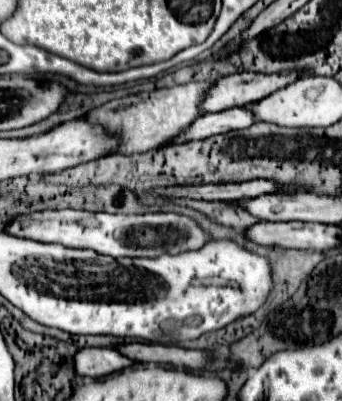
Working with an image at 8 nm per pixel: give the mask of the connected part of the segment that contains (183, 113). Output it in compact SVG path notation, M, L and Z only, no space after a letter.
M212 81L204 83L186 83L186 85L176 85L170 89L156 89L150 93L138 93L138 95L128 95L122 99L112 99L100 107L94 107L80 119L94 119L94 123L102 123L108 131L122 131L122 151L114 151L116 155L132 155L132 153L142 153L150 151L156 147L162 147L168 143L172 137L176 137L182 129L186 129L196 117L200 117L198 111L198 101L204 99L206 89L212 85Z

